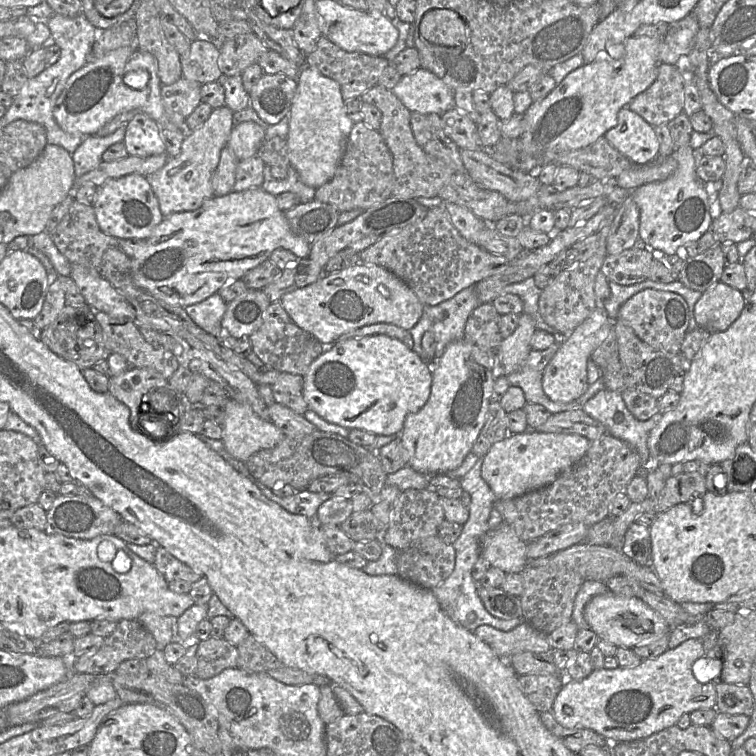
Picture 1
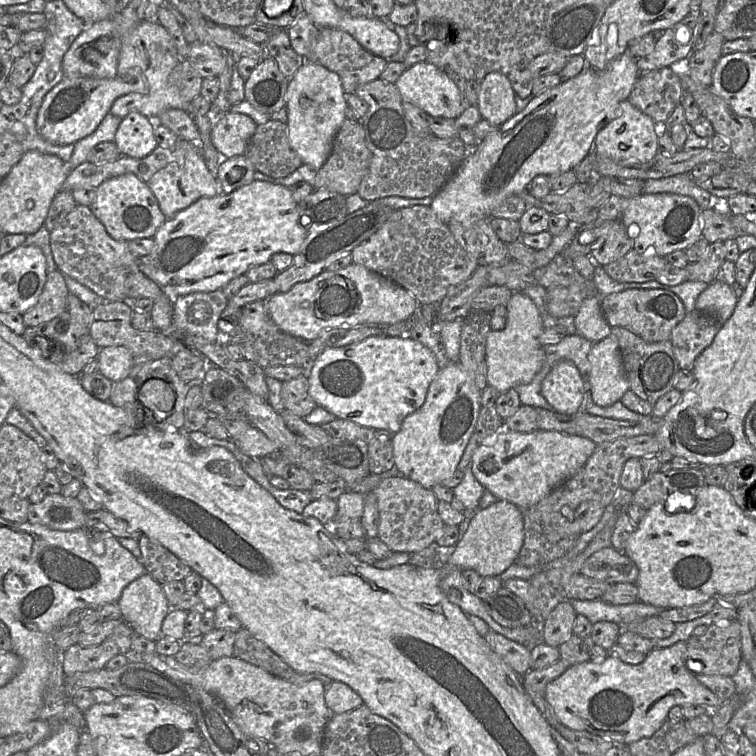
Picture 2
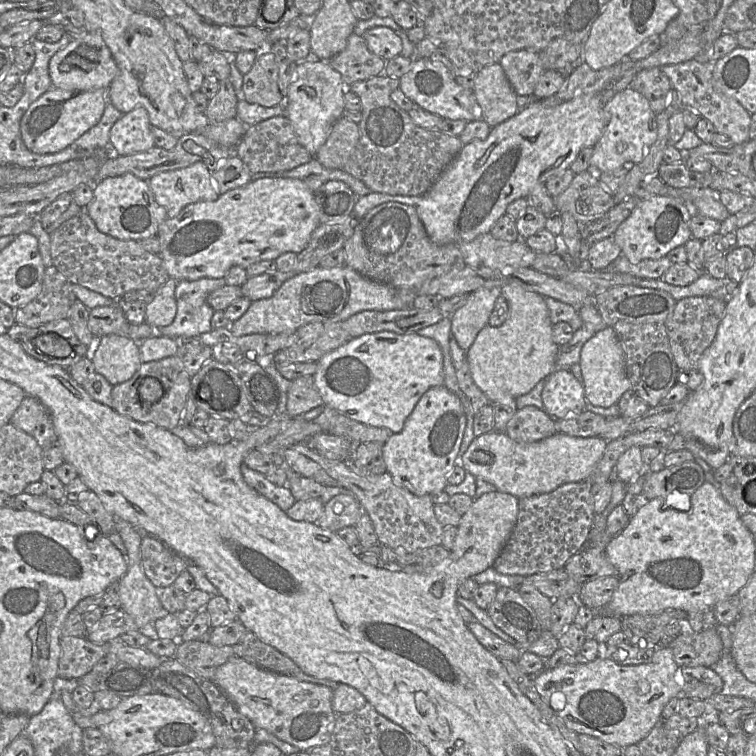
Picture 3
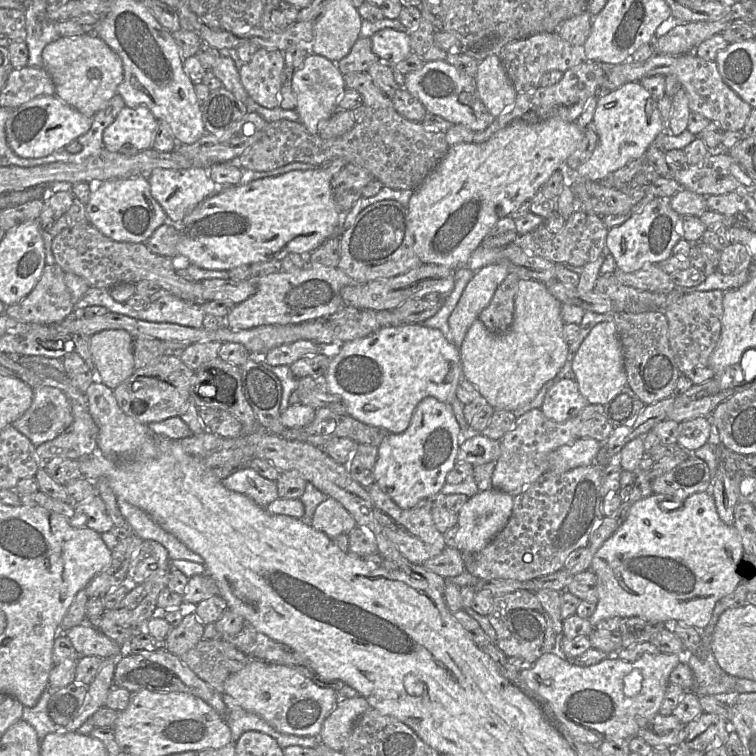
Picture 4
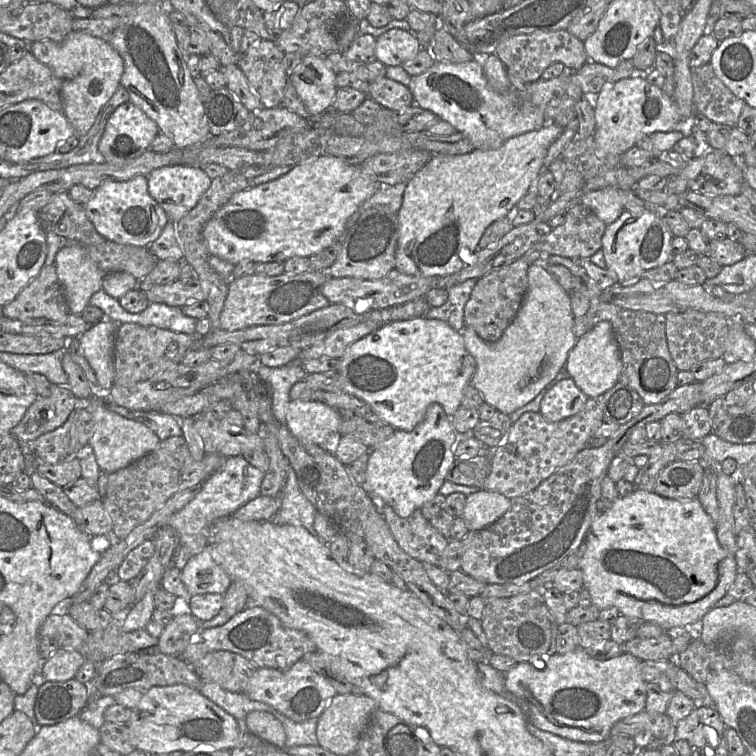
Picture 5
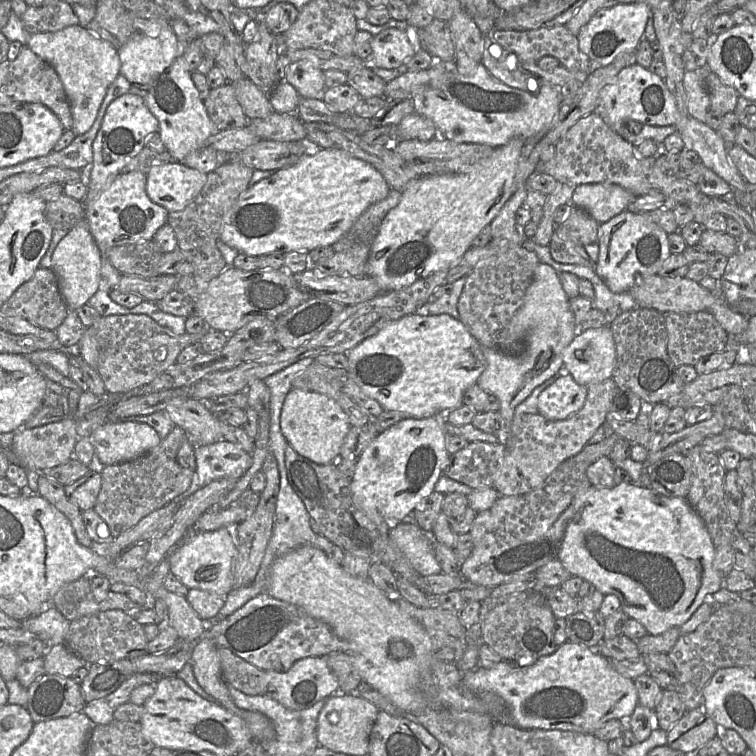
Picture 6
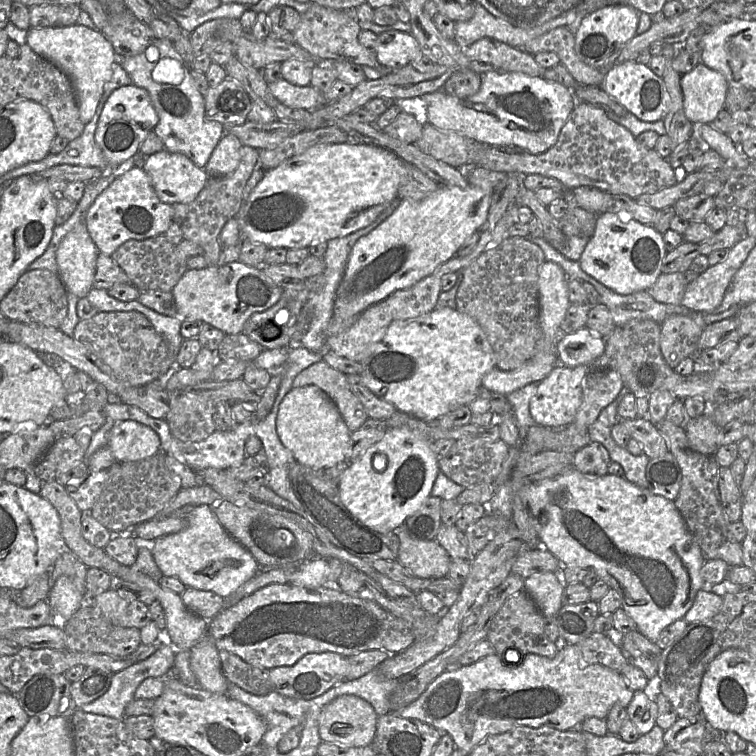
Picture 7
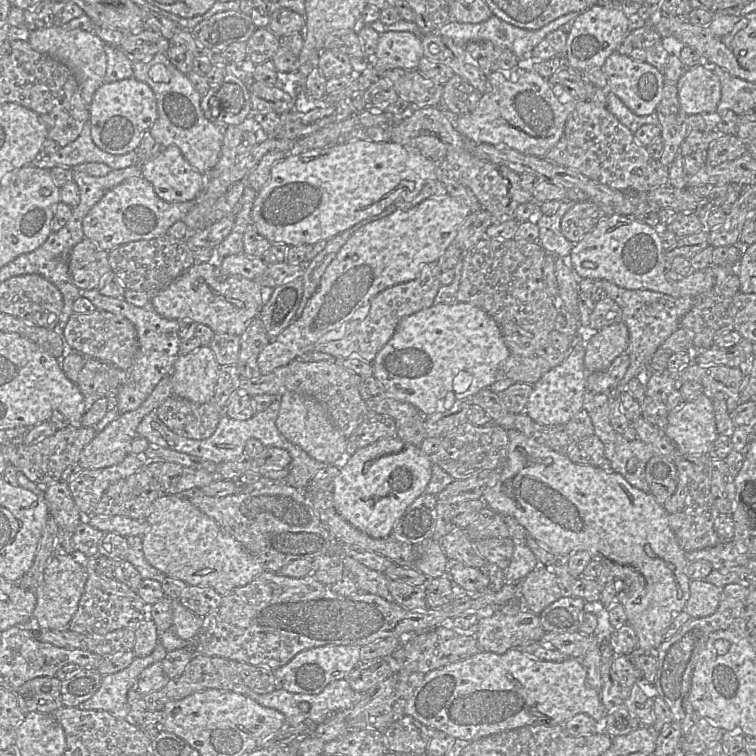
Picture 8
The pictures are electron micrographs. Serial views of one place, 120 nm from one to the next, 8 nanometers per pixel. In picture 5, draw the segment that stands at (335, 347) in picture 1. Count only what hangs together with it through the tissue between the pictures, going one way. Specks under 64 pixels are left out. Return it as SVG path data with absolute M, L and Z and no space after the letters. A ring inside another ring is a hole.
M416 317L408 320L399 320L380 325L375 330L351 344L343 356L340 358L338 373L342 388L349 394L356 396L367 403L373 413L380 419L390 424L396 430L409 432L413 430L425 418L427 408L432 403L439 403L445 413L451 417L460 407L465 387L471 383L472 376L476 370L476 362L467 351L463 336L460 332L454 330L445 321L439 319L427 319L425 317Z

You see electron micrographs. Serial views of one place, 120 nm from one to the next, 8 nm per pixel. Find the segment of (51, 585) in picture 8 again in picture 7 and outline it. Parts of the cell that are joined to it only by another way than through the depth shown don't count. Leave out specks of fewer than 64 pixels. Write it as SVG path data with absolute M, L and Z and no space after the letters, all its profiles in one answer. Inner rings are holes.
M58 577L47 598L52 611L53 625L63 629L71 616L83 606L83 599L84 595L71 577Z

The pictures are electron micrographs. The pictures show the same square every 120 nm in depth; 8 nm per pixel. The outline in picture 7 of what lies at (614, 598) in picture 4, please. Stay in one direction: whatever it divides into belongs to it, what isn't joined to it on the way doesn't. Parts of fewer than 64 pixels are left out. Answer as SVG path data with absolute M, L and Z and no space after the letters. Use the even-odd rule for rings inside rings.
M572 467L566 472L553 478L529 481L521 488L520 496L522 500L525 497L527 506L532 515L541 523L540 539L543 543L543 547L558 558L565 567L593 568L598 579L604 580L610 588L613 588L619 593L621 607L626 614L635 621L637 630L652 642L656 642L664 628L676 620L685 617L685 614L694 603L697 592L704 586L705 581L700 574L700 570L706 561L702 556L699 545L688 531L674 501L653 494L647 488L642 488L633 484L628 481L625 476L620 477L609 473L601 476L584 474Z

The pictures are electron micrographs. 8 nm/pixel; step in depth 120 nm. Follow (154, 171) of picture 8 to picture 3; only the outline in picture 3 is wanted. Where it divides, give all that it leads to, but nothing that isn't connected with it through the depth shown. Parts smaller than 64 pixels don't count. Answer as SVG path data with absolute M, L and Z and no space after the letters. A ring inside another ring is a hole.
M202 162L158 173L148 184L157 204L166 209L167 218L176 217L187 205L219 197L211 172Z

